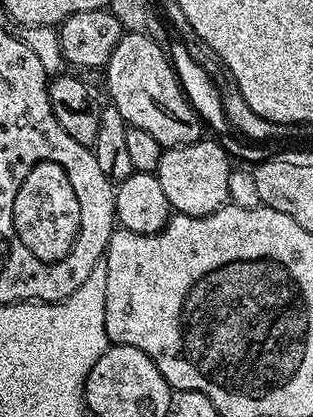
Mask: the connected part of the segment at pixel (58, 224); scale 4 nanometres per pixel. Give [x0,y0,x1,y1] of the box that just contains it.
[16,159,84,261]

